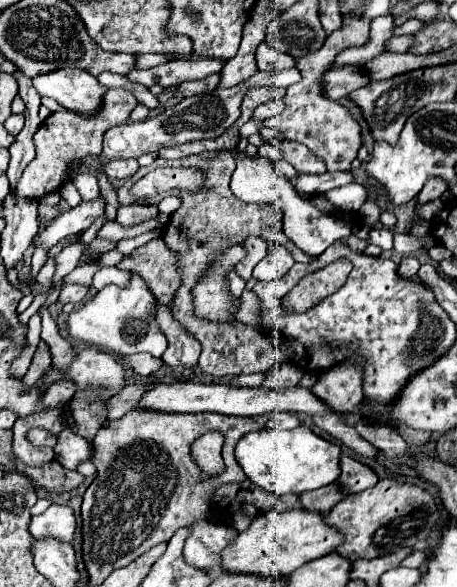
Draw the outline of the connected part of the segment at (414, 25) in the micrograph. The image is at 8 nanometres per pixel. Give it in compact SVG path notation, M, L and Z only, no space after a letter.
M409 19L403 25L396 27L394 30L394 36L403 36L411 33L413 34L423 29L424 26L425 23L423 22L416 19Z

